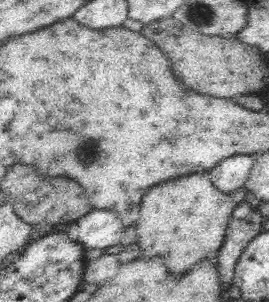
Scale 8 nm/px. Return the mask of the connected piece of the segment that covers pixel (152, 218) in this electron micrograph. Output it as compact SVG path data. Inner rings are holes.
M192 173L180 179L164 181L152 189L142 199L139 220L135 224L137 229L137 244L143 249L143 257L160 255L170 273L182 275L190 271L198 261L206 257L218 257L219 249L224 243L230 217L236 207L238 196L219 191L210 180L209 173Z

